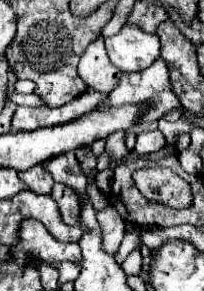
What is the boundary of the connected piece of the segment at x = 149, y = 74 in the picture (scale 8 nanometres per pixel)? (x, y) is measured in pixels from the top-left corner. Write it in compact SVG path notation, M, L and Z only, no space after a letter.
M163 60L155 62L139 74L121 74L119 86L109 94L109 106L135 104L145 108L141 124L153 124L171 108L179 108L185 114L179 98L169 82L167 64Z

